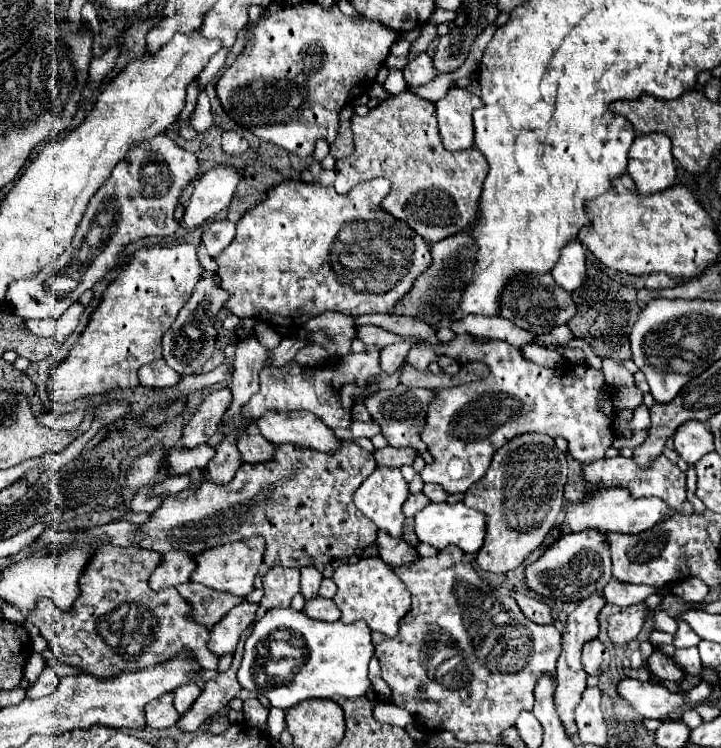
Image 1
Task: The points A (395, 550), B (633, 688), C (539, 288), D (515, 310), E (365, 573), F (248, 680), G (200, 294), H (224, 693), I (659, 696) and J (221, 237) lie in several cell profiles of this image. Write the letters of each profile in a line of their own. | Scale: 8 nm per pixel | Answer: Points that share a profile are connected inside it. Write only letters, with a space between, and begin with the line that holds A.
A
B I
C D
E
F
G
H
J

